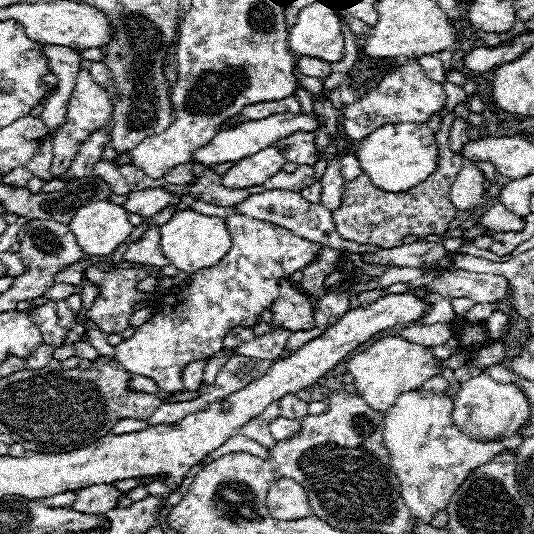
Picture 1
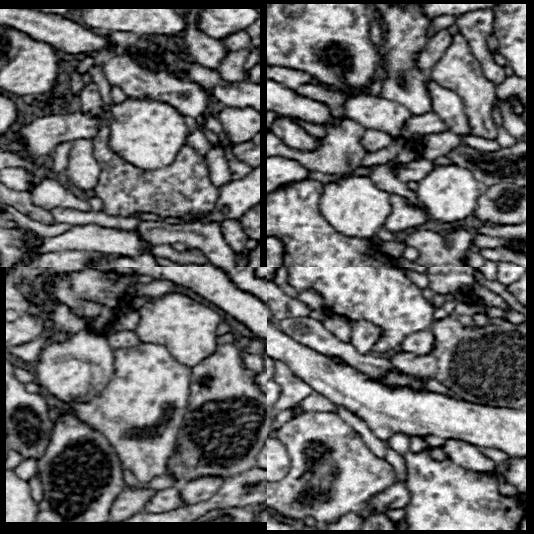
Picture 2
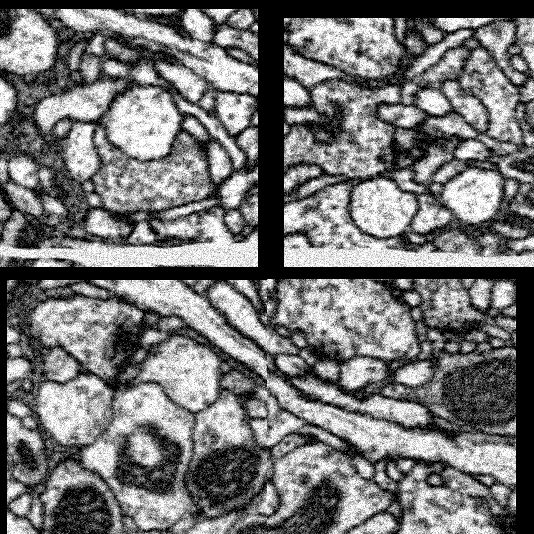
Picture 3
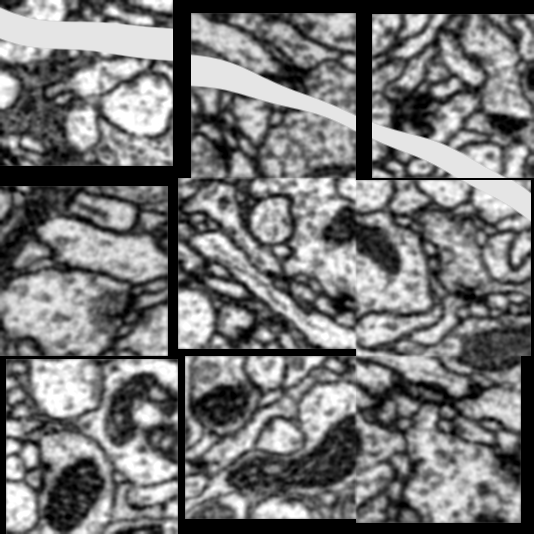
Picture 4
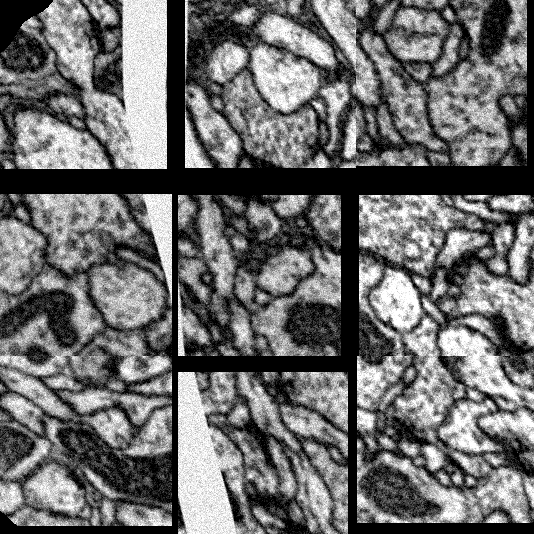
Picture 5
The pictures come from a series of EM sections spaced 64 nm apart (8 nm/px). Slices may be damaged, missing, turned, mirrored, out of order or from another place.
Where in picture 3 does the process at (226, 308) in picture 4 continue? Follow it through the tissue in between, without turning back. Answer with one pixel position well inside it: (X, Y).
(236, 381)

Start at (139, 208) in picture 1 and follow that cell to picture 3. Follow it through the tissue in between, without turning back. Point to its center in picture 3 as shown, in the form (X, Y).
(449, 172)

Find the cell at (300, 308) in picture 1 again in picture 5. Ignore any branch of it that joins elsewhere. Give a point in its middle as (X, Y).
(282, 273)

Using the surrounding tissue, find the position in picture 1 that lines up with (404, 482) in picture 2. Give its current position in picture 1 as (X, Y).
(152, 526)

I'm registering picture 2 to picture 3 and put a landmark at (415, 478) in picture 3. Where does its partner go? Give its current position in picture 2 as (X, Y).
(426, 452)

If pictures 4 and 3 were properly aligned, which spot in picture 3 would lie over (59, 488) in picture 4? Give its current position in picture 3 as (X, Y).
(64, 526)

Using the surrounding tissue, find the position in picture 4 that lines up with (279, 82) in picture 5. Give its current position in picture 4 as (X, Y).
(137, 113)

